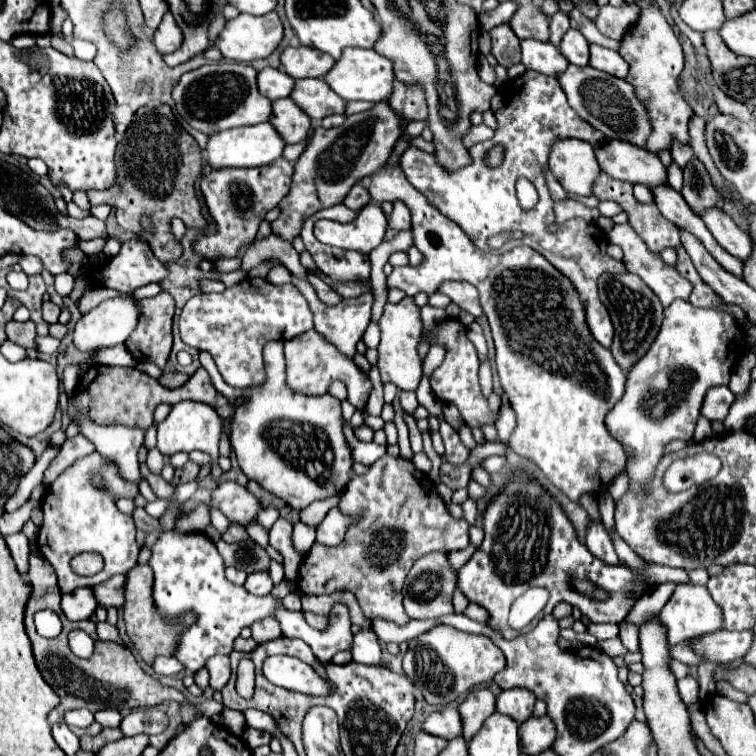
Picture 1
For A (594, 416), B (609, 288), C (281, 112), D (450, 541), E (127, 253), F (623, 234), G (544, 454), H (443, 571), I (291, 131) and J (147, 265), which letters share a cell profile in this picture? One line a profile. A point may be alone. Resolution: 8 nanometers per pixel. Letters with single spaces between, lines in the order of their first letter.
A G
B
C I
D
E J
F
H

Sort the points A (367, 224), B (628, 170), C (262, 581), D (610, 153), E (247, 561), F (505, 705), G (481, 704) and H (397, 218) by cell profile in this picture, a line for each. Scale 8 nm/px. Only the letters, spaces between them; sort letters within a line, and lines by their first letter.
A
B D
C
E
F
G
H

